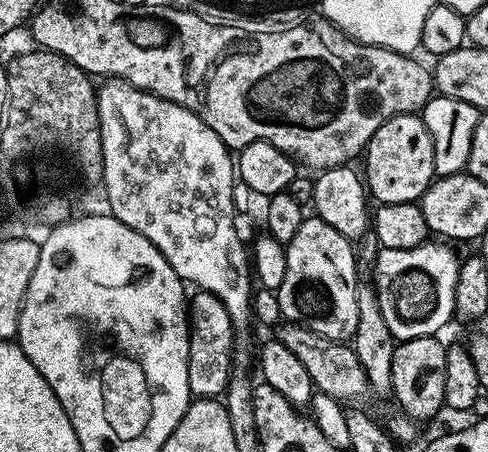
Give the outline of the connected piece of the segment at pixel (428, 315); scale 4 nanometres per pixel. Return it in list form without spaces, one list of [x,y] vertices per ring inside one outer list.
[[[425,242],[418,245],[417,248],[394,250],[393,252],[385,251],[376,257],[374,287],[380,297],[382,314],[389,317],[391,323],[396,327],[397,341],[409,340],[418,333],[422,336],[436,336],[448,323],[453,323],[454,286],[458,282],[461,257],[456,256],[456,252],[452,248],[455,247],[448,242]]]

